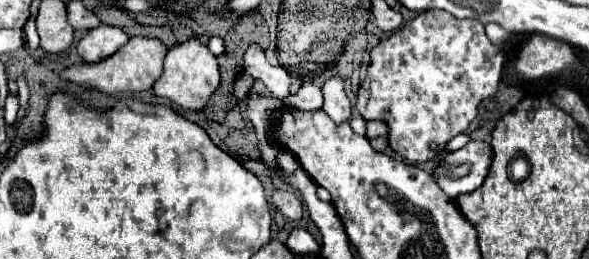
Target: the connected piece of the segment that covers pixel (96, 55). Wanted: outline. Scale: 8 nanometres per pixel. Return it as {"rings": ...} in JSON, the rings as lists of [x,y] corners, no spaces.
{"rings":[[[100,25],[94,31],[86,31],[84,37],[78,41],[78,55],[86,63],[96,63],[100,59],[110,57],[112,53],[118,51],[130,37],[120,29],[120,27],[110,27],[110,25]]]}

